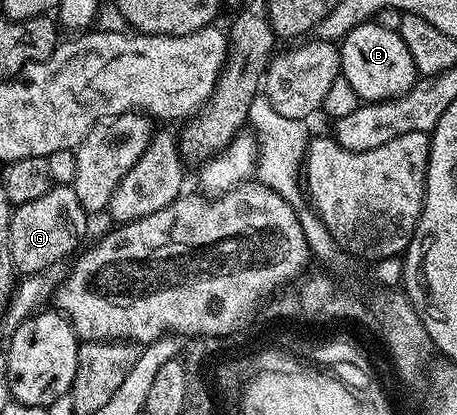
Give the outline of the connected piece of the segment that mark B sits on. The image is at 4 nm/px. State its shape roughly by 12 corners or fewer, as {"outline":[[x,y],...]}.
{"outline":[[358,25],[339,44],[340,74],[362,101],[416,84],[399,30]]}

